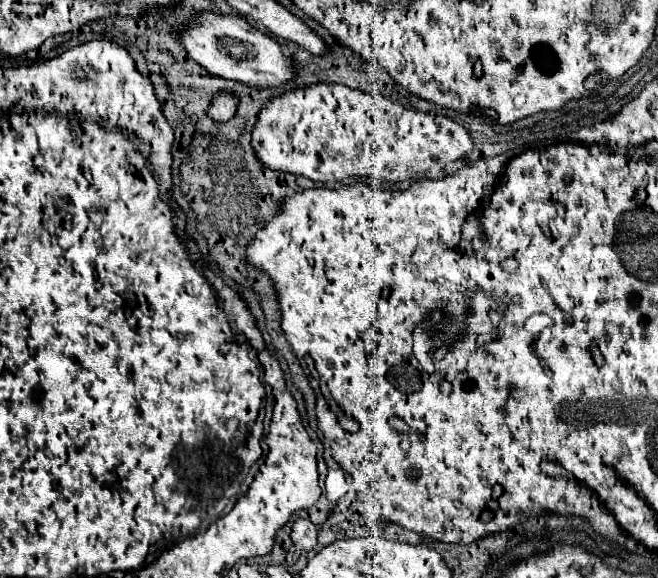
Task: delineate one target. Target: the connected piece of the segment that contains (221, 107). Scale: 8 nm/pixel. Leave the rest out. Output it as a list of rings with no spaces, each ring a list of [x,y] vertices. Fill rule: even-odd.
[[[218,91],[218,93],[212,93],[210,97],[210,107],[206,111],[206,115],[216,121],[216,123],[223,123],[230,120],[238,107],[240,99],[238,95],[230,93],[230,91]]]

